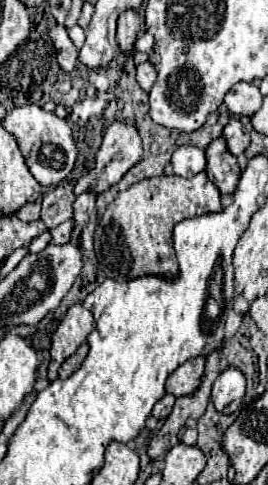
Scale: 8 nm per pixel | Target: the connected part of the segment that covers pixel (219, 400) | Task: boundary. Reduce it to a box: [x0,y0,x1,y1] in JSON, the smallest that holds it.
[211,368,245,414]

